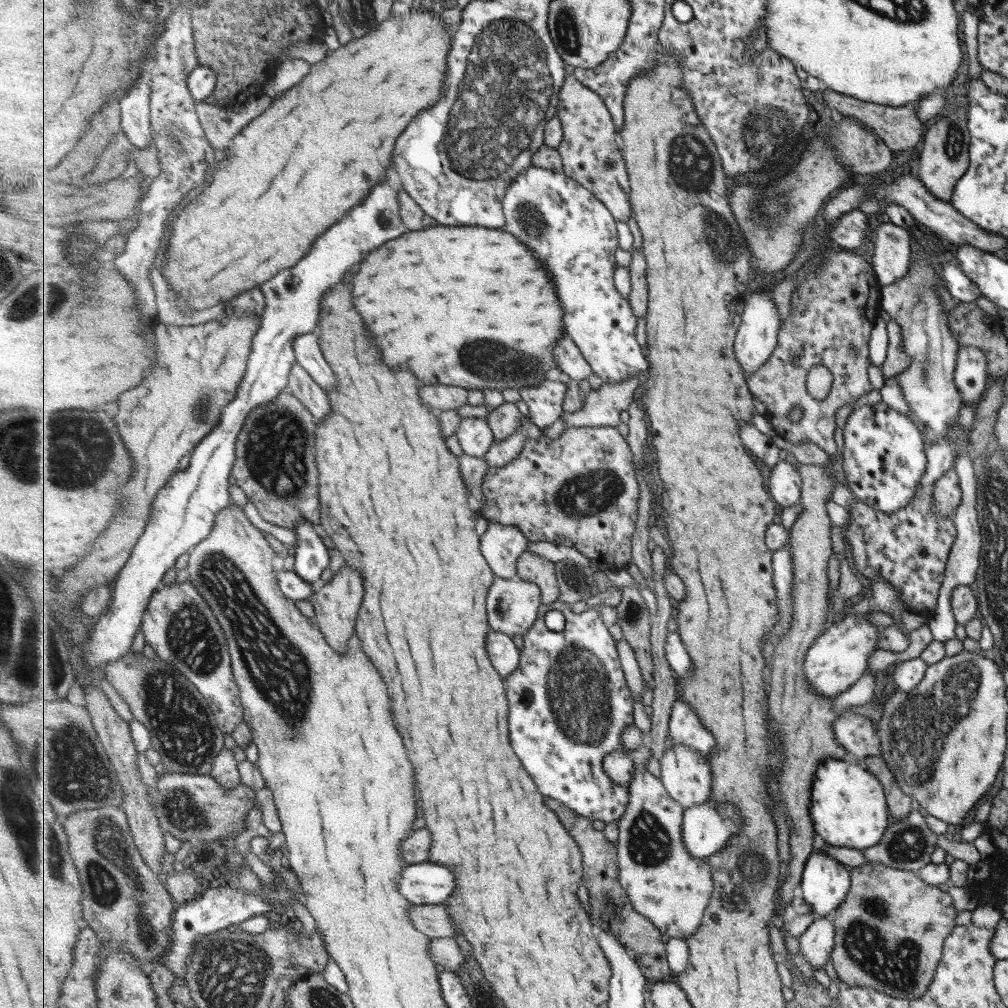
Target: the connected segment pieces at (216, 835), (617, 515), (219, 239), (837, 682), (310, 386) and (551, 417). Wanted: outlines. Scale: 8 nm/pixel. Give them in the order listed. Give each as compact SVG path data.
M168 772L157 776L158 790L153 793L150 790L150 799L152 800L155 815L159 817L161 828L181 841L189 841L196 843L199 841L213 842L220 840L221 842L230 843L229 836L239 836L245 828L247 828L247 816L253 810L256 803L256 791L251 786L241 783L236 788L227 790L215 777L201 774L185 774L181 772Z
M576 427L557 440L528 438L522 452L503 468L491 468L481 485L485 504L480 508L485 524L516 526L531 542L552 542L578 547L599 571L626 569L632 562L633 539L639 526L641 488L633 452L615 427Z
M434 7L430 11L425 11L424 8L412 9L408 14L401 14L401 16L391 16L385 22L379 24L379 26L373 29L370 34L360 38L354 38L349 41L346 45L341 45L339 50L335 50L325 62L319 62L319 64L312 65L313 70L303 78L303 82L299 82L286 90L284 93L280 94L276 98L273 99L272 105L265 111L263 114L254 118L235 138L233 144L228 147L225 152L226 156L224 159L218 163L215 171L212 174L212 180L208 182L207 185L204 186L201 194L197 195L197 197L193 198L185 208L181 208L176 213L176 218L173 218L172 221L172 234L169 236L167 250L165 252L165 262L163 262L162 267L162 276L165 278L166 282L169 282L169 286L171 286L171 290L173 292L179 292L177 296L185 302L185 310L191 310L192 312L198 312L201 310L206 310L209 308L214 308L215 306L220 306L222 303L229 304L229 301L233 301L233 298L237 298L243 292L251 290L251 288L256 288L257 286L262 285L263 283L267 283L268 280L277 277L281 272L292 269L305 256L308 255L308 252L311 251L313 244L319 239L321 235L324 235L325 232L329 230L329 228L333 227L333 224L337 223L343 218L343 215L348 214L349 211L353 210L353 207L357 207L357 205L365 202L365 197L369 195L369 191L373 190L373 187L377 187L383 179L387 179L386 172L387 168L392 166L391 154L393 154L393 146L397 144L397 138L403 134L403 130L411 124L411 120L421 112L421 110L425 110L425 108L429 108L429 106L433 106L433 104L437 104L437 102L441 102L439 98L441 98L441 88L443 88L443 80L445 80L445 72L447 72L447 62L449 62L449 51L451 51L451 47L453 47L453 40L449 37L445 32L445 26L449 25L443 22L441 16L439 15L439 11L436 7Z
M842 614L841 620L833 624L825 631L816 642L809 647L805 654L805 680L809 680L809 688L821 696L834 698L851 684L858 680L861 674L867 670L867 658L875 648L875 641L879 635L878 627L865 620L866 614Z
M296 362L293 367L288 383L289 392L293 393L314 414L316 422L323 422L332 410L328 393L313 381L299 362Z
M546 380L539 387L523 387L519 393L528 405L527 417L537 427L543 429L557 422L557 418L563 414L569 386L563 382Z

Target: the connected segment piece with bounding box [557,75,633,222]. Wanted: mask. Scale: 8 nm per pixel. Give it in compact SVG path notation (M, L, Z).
M567 75L559 91L558 115L564 132L563 142L557 148L562 156L563 171L595 193L617 222L629 222L631 210L633 212L629 167L621 148L620 130L604 97L574 75Z

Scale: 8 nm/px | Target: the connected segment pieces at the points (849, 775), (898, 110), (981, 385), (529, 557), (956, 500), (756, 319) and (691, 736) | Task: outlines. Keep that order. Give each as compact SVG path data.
M827 757L817 764L817 778L813 780L813 828L817 828L815 833L819 834L827 844L834 847L849 847L853 850L863 851L864 848L875 846L881 836L891 822L887 806L885 806L885 798L883 798L883 788L881 784L875 780L875 776L871 776L867 770L859 768L857 762L847 764L841 762L841 758Z
M822 87L822 98L826 105L834 114L841 114L845 117L853 117L862 123L865 123L877 136L886 144L888 153L905 152L905 150L912 150L913 146L921 140L921 132L923 126L917 116L915 116L915 107L920 100L913 103L899 107L890 107L885 105L873 104L870 102L863 102L853 98L853 96L845 96L838 92Z
M960 347L957 366L953 370L953 383L962 404L977 404L987 386L985 355L975 347Z
M527 551L519 557L517 570L521 580L540 585L545 605L560 600L561 588L556 563Z
M951 467L943 475L937 478L933 484L933 506L935 506L936 516L950 518L955 507L961 503L961 490L959 490L959 480L954 468Z
M760 290L751 292L751 298L744 309L741 328L737 331L736 354L737 360L741 362L744 369L744 376L747 378L758 372L771 358L777 348L779 333L783 324L780 321L778 309L772 300L773 291Z
M675 702L670 715L670 735L673 745L691 746L707 756L715 751L718 743L695 710L689 702Z

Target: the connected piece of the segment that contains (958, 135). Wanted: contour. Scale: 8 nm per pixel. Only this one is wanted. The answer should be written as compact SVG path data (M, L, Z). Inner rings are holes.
M949 106L941 118L937 118L927 129L917 158L917 176L923 186L937 200L948 202L955 183L968 166L968 144L970 136L967 130L967 108L964 106Z

